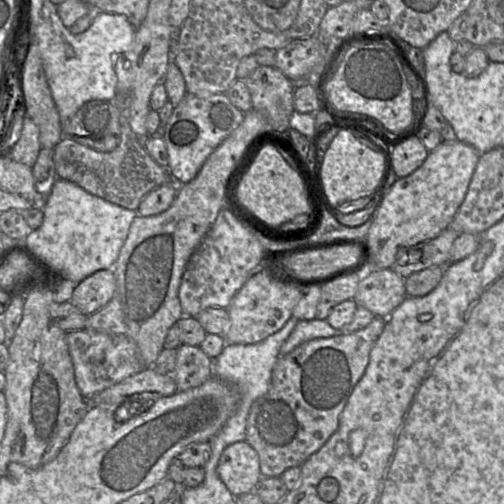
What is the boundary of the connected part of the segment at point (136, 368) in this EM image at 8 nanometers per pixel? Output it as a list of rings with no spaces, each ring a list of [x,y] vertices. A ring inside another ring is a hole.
[[[81,329],[67,331],[66,341],[74,367],[77,387],[88,403],[95,394],[139,373],[145,368],[137,344],[126,334],[110,335]]]

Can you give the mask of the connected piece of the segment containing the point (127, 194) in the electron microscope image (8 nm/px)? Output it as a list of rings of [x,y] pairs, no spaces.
[[[116,86],[116,94],[113,97],[113,104],[115,105],[115,107],[118,109],[119,111],[119,126],[120,126],[120,142],[119,144],[116,146],[115,149],[113,149],[112,151],[109,152],[100,152],[100,151],[96,151],[90,147],[81,145],[73,140],[71,140],[70,138],[62,138],[53,148],[53,162],[54,162],[54,166],[55,166],[55,172],[56,172],[56,178],[60,178],[60,179],[64,179],[64,180],[68,180],[71,181],[77,185],[79,185],[81,188],[85,189],[87,192],[101,197],[109,202],[112,202],[114,204],[117,204],[119,206],[122,206],[124,208],[130,209],[130,210],[137,210],[139,207],[139,204],[141,202],[141,200],[152,190],[154,190],[155,188],[167,184],[167,183],[172,183],[173,179],[168,171],[167,168],[164,168],[162,166],[160,166],[158,163],[156,163],[151,157],[150,155],[147,153],[147,151],[145,150],[145,148],[143,147],[143,143],[142,140],[139,139],[135,133],[132,131],[130,124],[129,124],[129,109],[130,109],[130,105],[131,105],[131,93],[130,91],[119,91],[117,92],[117,86]]]

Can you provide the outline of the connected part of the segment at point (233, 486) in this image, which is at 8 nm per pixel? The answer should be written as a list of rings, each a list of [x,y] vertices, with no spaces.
[[[246,441],[235,442],[223,450],[216,472],[235,497],[254,492],[262,478],[259,455]]]

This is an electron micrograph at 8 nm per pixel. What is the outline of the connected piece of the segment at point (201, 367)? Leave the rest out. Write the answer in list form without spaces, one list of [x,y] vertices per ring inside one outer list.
[[[182,344],[177,349],[176,366],[169,375],[174,379],[177,385],[177,391],[186,391],[198,387],[213,376],[213,362],[199,346],[190,346]]]

